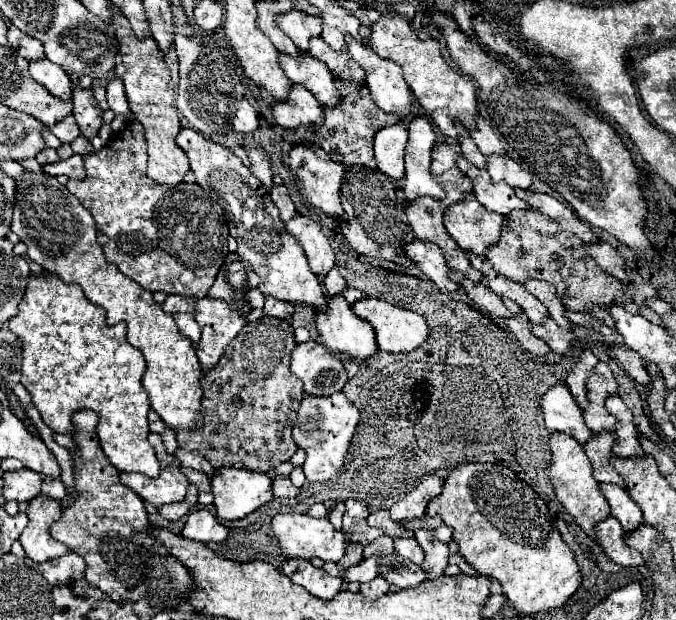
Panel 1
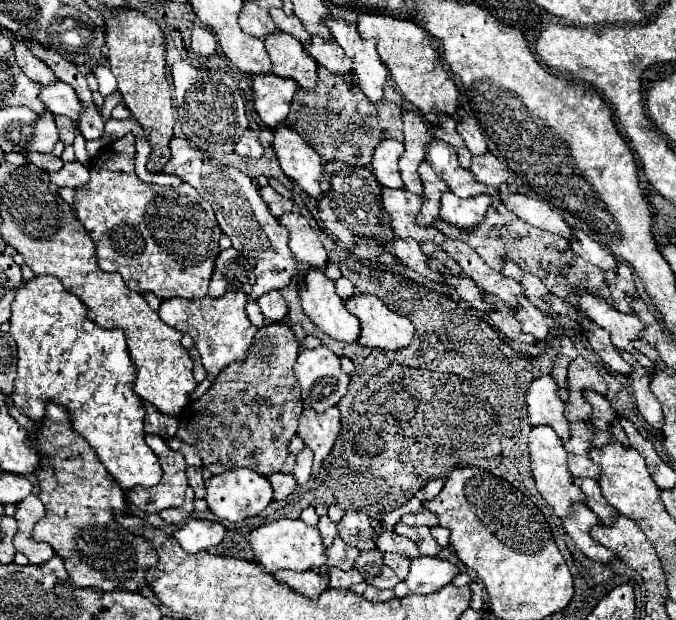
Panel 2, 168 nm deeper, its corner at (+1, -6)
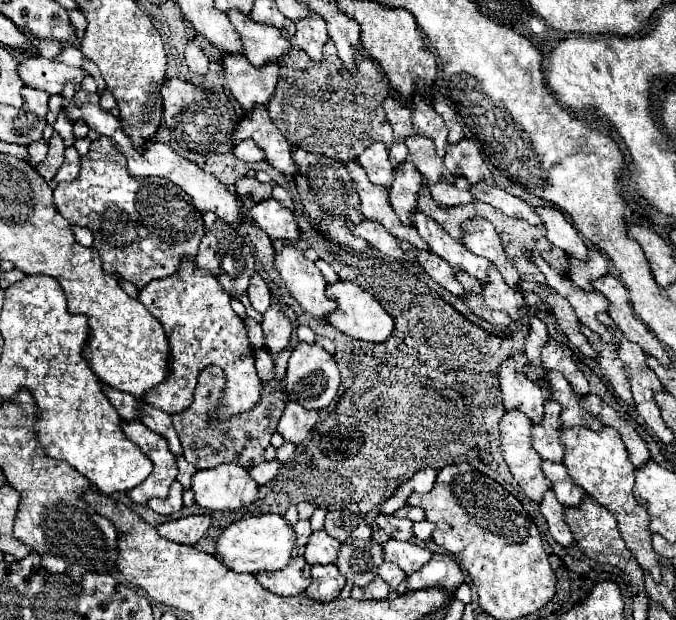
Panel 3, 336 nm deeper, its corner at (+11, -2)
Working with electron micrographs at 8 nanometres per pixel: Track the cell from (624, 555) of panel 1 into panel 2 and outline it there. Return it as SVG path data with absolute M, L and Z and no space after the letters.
M574 506L574 514L568 516L566 520L562 520L566 532L570 534L570 538L574 540L574 544L590 558L590 560L596 560L596 562L602 562L602 564L608 564L616 558L614 550L610 548L604 548L602 544L598 544L592 536L590 536L590 530L594 526L600 524L598 516L588 508L588 506Z

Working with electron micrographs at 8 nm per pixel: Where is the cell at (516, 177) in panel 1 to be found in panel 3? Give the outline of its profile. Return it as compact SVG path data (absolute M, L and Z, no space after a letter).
M462 138L456 144L446 146L446 156L444 156L444 166L454 174L454 176L464 176L470 184L478 182L488 182L492 184L492 172L488 170L480 148L474 140Z

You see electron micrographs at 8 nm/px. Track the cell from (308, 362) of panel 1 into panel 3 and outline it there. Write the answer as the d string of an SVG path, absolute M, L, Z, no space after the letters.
M298 342L298 346L292 350L292 356L288 360L288 374L286 374L286 394L288 400L302 404L304 408L320 410L326 408L338 390L340 384L340 372L336 368L334 358L318 344L306 344Z

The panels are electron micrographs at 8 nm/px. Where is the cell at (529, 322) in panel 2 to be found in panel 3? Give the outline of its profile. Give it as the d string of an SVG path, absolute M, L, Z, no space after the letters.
M492 264L488 268L488 282L484 284L484 302L492 310L508 312L510 318L520 318L520 308L524 306L524 296L504 284L500 272Z

